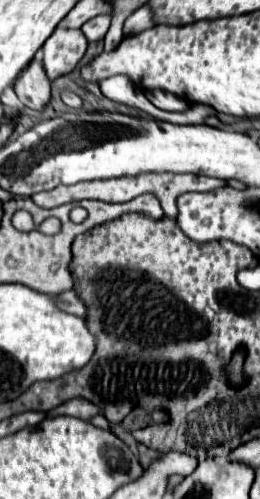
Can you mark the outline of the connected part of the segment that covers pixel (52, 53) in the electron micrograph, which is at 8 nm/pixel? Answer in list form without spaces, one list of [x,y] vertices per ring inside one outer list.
[[[65,18],[53,31],[49,41],[43,45],[43,67],[49,81],[73,71],[87,49],[85,35],[75,29],[63,29],[63,21]]]

